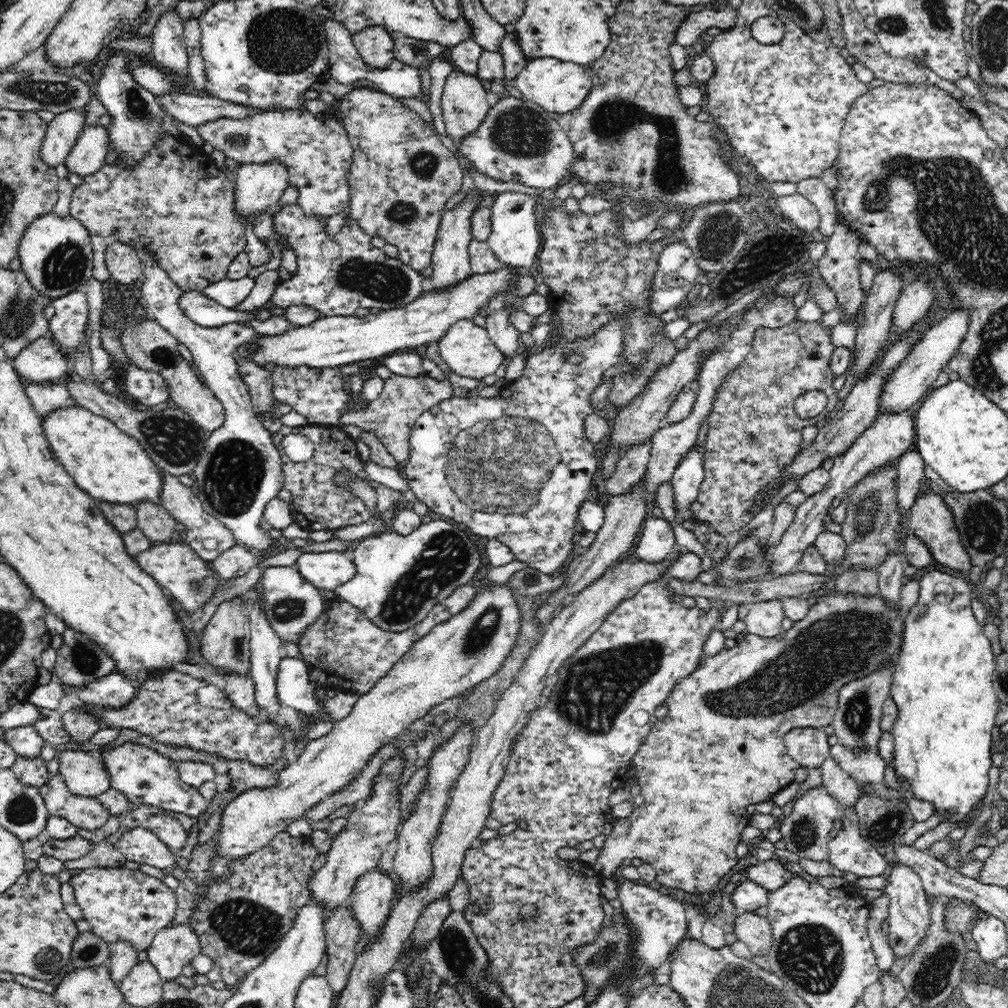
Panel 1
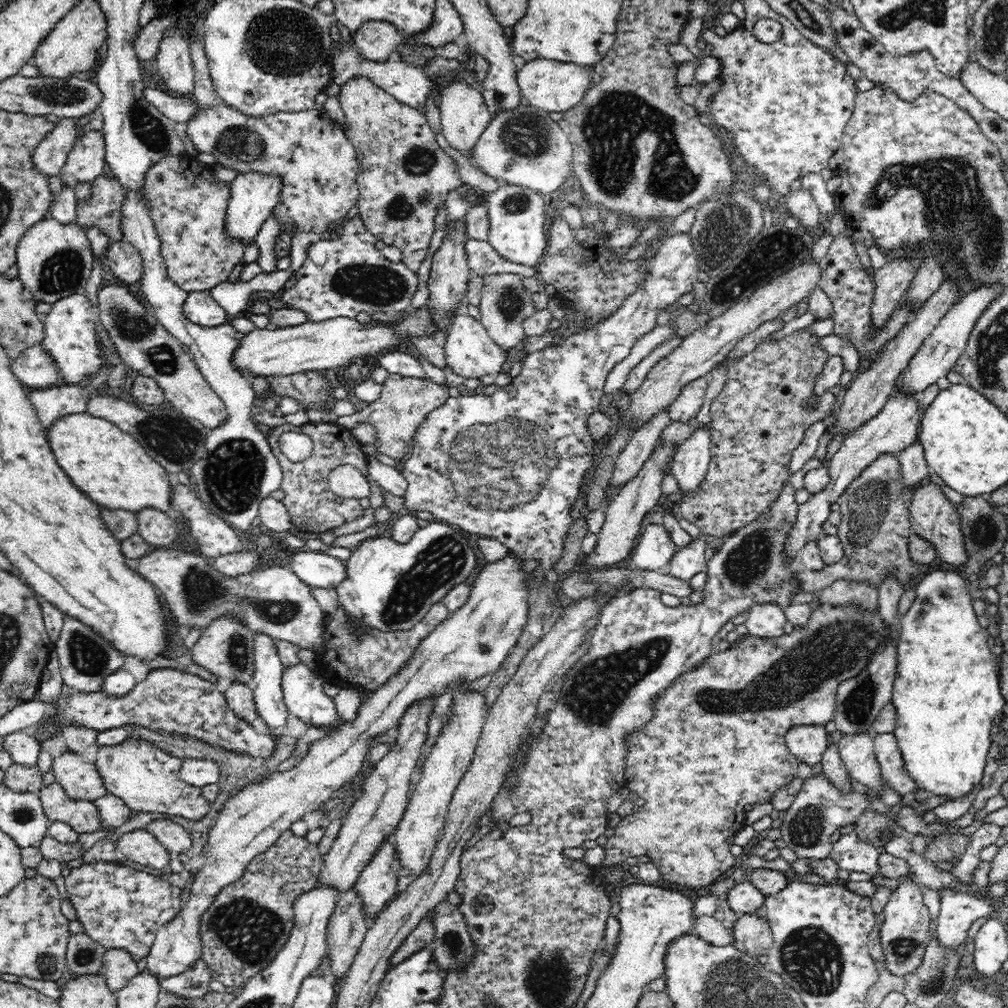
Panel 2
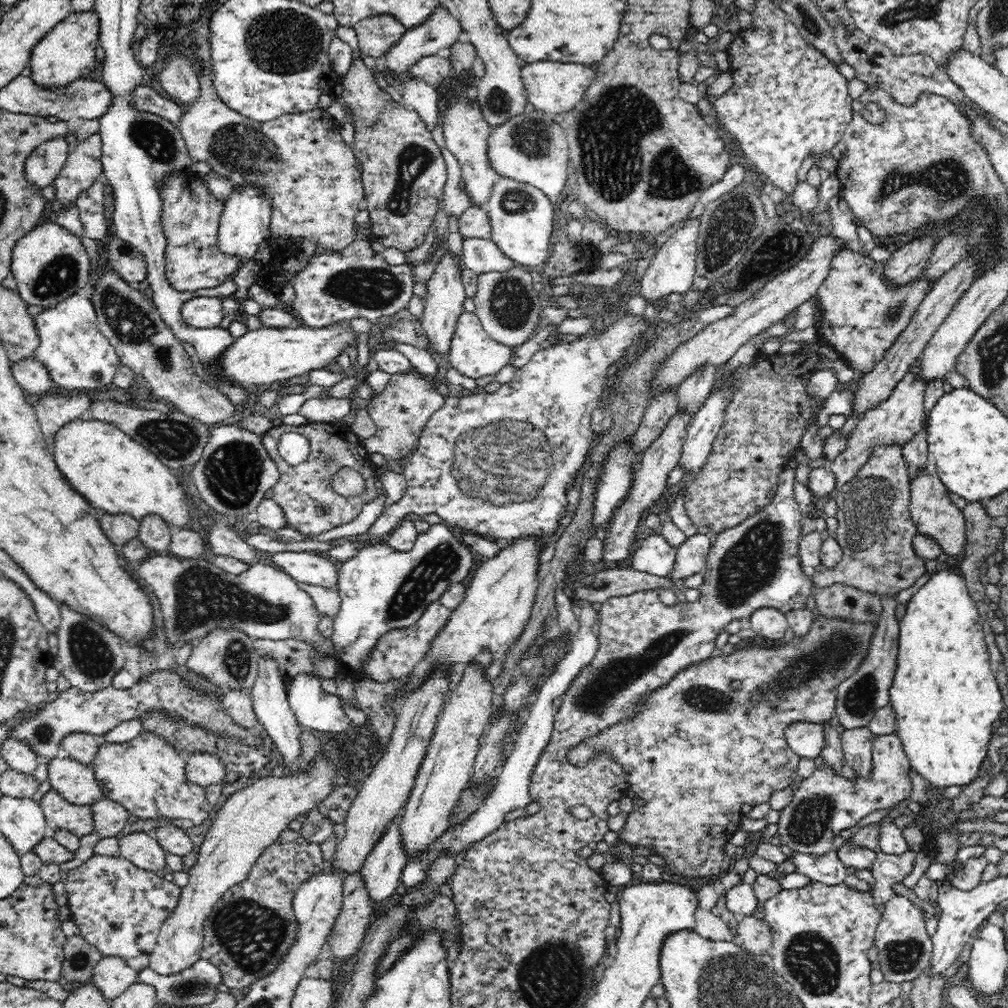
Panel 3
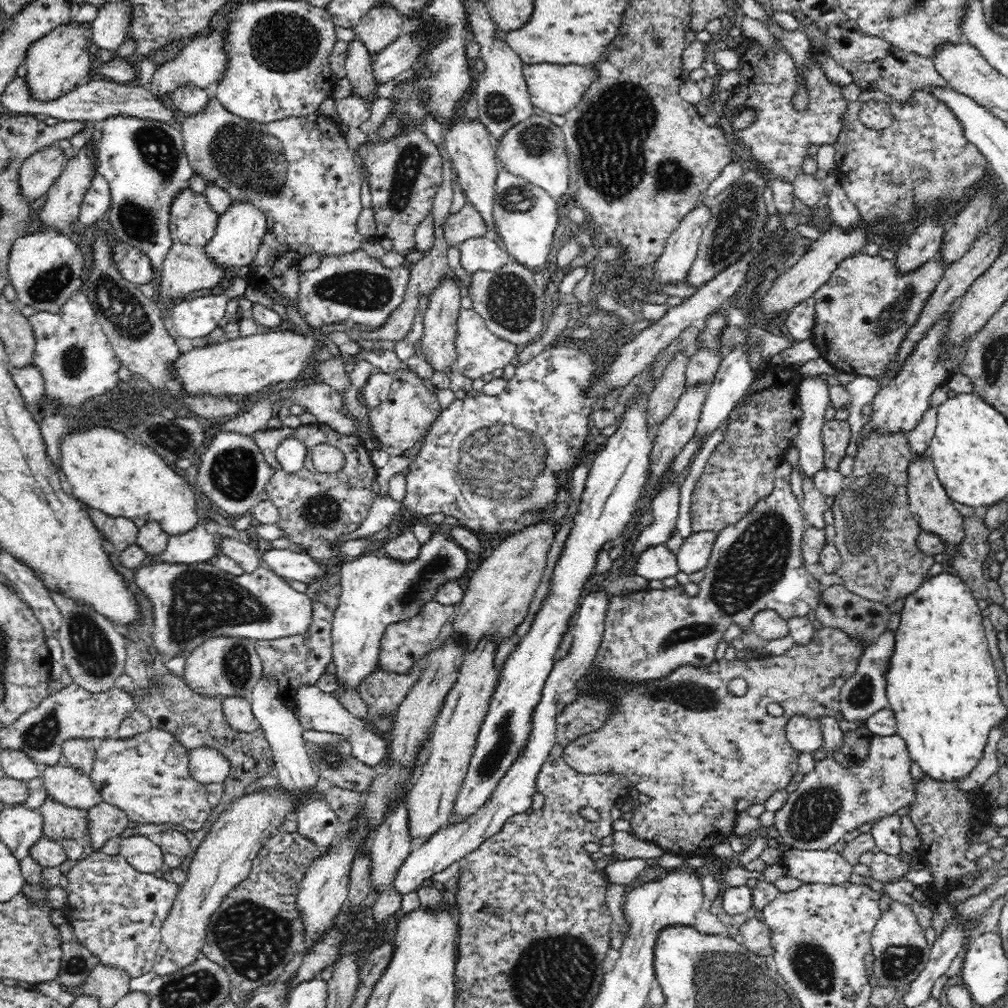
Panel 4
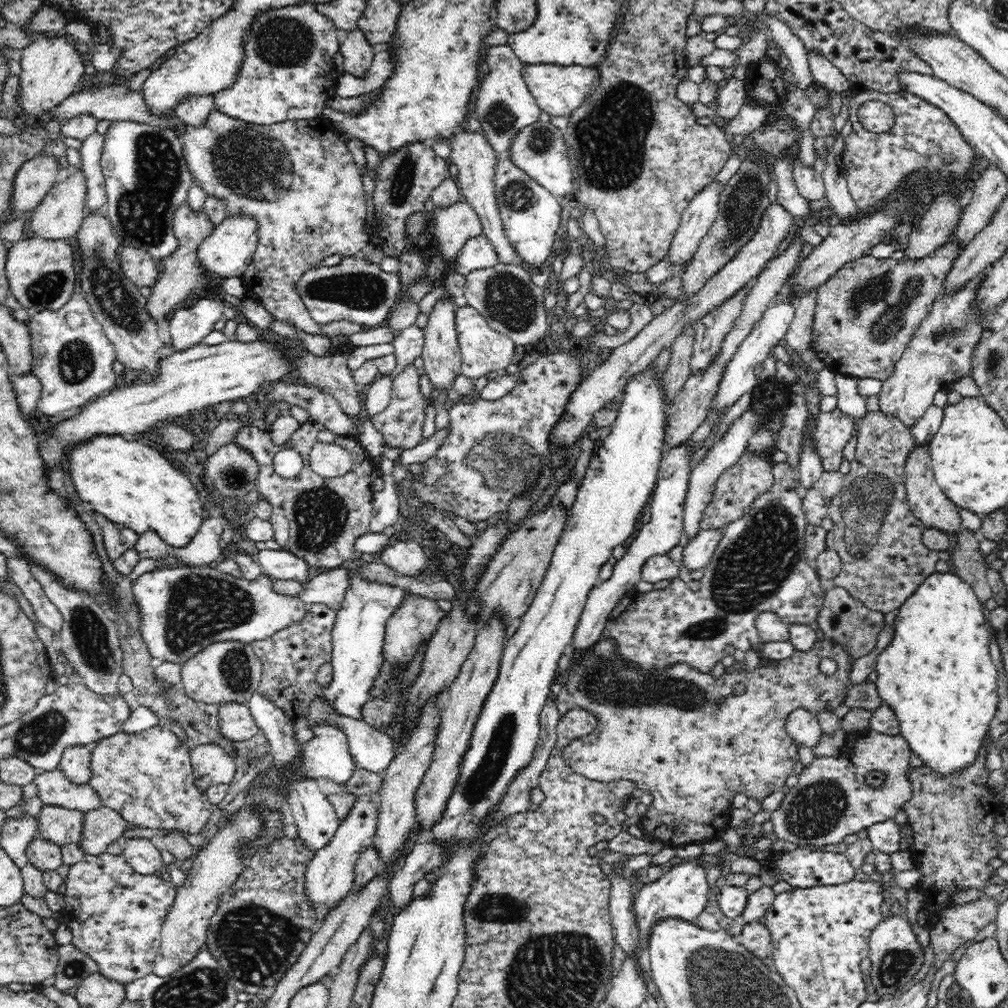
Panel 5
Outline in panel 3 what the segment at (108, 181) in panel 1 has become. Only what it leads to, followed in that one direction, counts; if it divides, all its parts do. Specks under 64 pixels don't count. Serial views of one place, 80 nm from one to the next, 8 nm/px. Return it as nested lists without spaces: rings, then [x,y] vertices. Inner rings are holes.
[[[182,172],[168,178],[162,188],[160,226],[167,238],[166,275],[168,283],[176,290],[192,294],[200,288],[220,286],[232,279],[242,265],[240,258],[220,251],[219,222],[224,205],[224,200],[215,198],[193,172]]]

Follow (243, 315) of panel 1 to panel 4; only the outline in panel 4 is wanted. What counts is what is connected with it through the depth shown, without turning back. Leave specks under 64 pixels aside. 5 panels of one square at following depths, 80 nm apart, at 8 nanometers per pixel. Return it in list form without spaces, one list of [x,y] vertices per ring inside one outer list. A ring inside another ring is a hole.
[[[202,296],[180,301],[172,310],[172,333],[175,338],[200,338],[210,334],[226,314],[228,296]]]

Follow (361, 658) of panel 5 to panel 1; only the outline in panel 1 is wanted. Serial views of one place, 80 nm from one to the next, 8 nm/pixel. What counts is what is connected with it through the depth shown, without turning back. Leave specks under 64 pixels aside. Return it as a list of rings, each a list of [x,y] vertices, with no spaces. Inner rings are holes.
[[[433,519],[428,524],[421,524],[410,534],[398,534],[389,529],[382,533],[361,539],[348,551],[350,559],[355,563],[356,574],[348,582],[337,586],[333,591],[352,606],[362,610],[366,618],[371,619],[376,626],[390,632],[402,632],[422,622],[433,606],[443,603],[453,590],[471,584],[480,568],[480,554],[464,554],[462,546],[456,544],[474,544],[468,538],[468,532],[460,528],[459,523],[444,519]]]

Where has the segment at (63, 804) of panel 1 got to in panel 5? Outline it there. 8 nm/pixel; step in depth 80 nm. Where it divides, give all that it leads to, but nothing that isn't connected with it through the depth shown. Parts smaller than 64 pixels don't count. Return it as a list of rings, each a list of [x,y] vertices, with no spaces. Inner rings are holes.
[[[46,804],[37,817],[38,836],[58,846],[78,844],[83,837],[84,815],[80,810]]]

